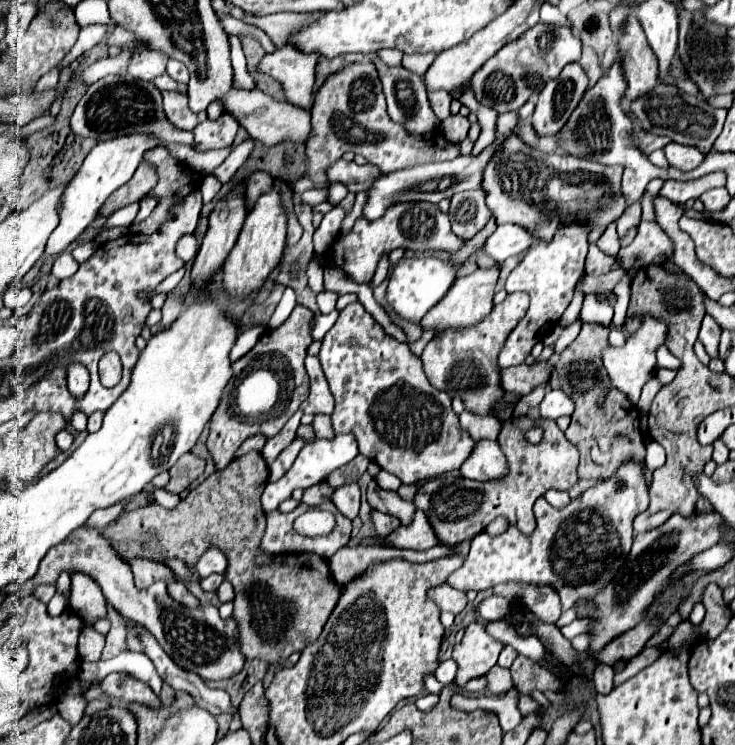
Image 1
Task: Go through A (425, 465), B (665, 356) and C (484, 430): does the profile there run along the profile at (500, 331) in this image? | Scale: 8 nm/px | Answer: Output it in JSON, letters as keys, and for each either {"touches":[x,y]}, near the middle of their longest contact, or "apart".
{"A":{"touches":[430,381]},"B":"apart","C":{"touches":[478,415]}}

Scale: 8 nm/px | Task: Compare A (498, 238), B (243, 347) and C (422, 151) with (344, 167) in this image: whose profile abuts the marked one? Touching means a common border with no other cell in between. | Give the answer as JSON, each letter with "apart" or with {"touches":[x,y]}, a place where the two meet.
{"A":"apart","B":"apart","C":{"touches":[376,165]}}

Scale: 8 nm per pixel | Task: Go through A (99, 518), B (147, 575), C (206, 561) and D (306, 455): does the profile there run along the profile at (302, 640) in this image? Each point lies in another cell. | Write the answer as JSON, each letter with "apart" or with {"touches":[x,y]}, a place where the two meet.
{"A":{"touches":[113,519]},"B":{"touches":[142,559]},"C":{"touches":[220,551]},"D":{"touches":[260,497]}}

